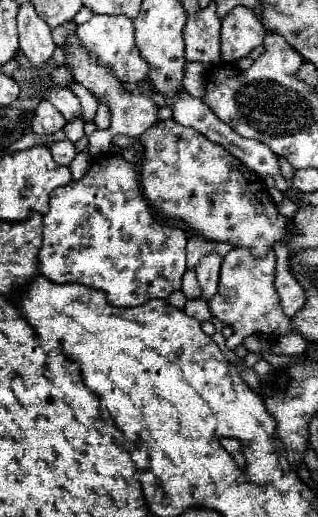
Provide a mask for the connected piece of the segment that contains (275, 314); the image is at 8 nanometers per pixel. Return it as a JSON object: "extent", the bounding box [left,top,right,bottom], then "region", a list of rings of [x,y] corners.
{"extent":[209,248,293,350],"region":[[[233,248],[221,266],[219,276],[219,290],[209,300],[211,314],[233,328],[233,336],[227,340],[227,348],[235,350],[245,336],[249,334],[265,334],[265,336],[283,336],[293,332],[291,320],[283,314],[279,306],[279,298],[273,288],[273,274],[275,274],[275,254],[269,252],[265,258],[255,258],[249,250]]]}

